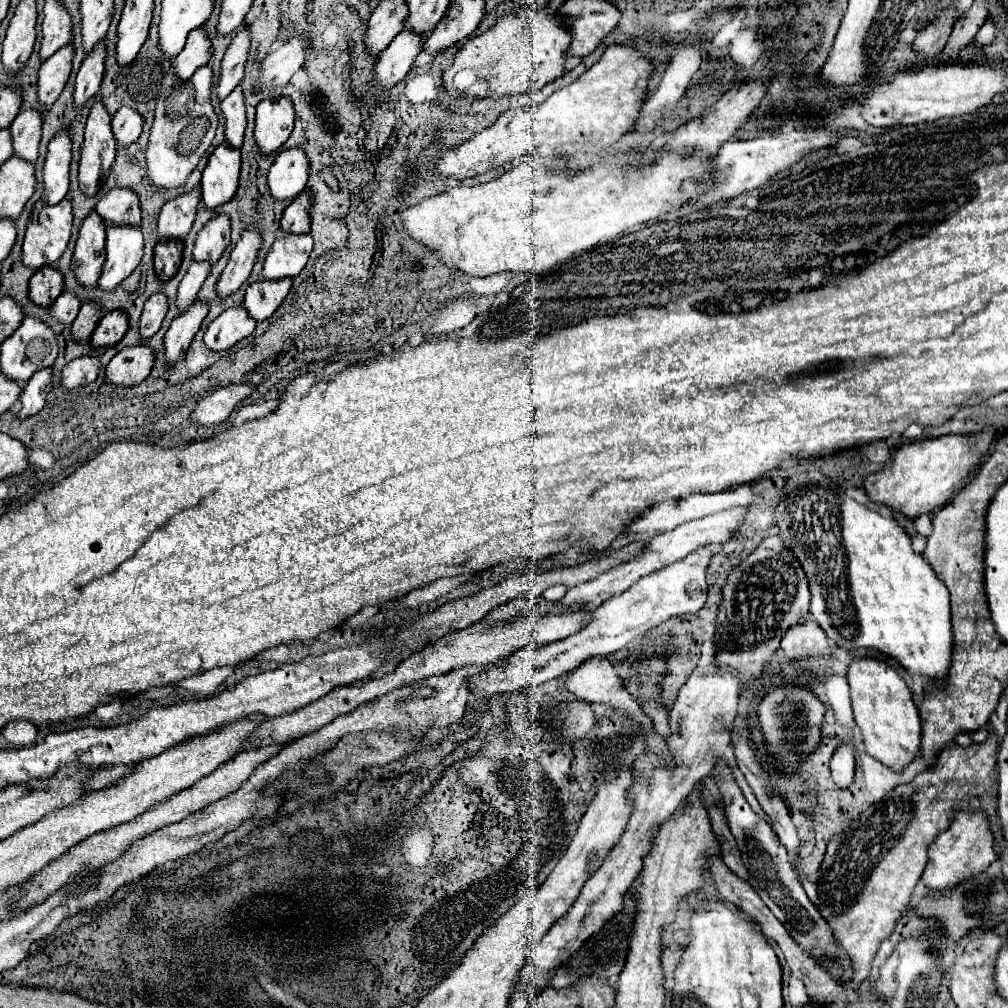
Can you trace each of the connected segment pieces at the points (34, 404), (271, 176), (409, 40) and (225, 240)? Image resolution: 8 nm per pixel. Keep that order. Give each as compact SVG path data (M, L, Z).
M40 369L40 371L36 371L36 375L32 375L32 379L26 383L26 387L22 389L22 395L20 395L22 409L18 411L18 419L32 417L44 407L46 395L50 391L50 383L52 383L50 369Z
M300 147L278 153L268 171L268 189L274 199L296 199L308 181L308 159Z
M408 29L400 31L392 39L392 43L376 59L376 91L388 91L408 75L416 55L422 51L422 43L424 37Z
M216 215L212 221L204 225L204 229L196 237L194 245L194 261L208 261L214 265L224 249L230 243L230 221L226 215Z

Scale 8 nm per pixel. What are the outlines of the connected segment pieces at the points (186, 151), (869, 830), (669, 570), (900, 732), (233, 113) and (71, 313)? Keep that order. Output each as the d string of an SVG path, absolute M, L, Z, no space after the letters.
M200 67L188 81L172 85L164 95L158 97L156 117L150 129L150 139L146 147L146 169L148 179L158 189L182 187L188 175L198 165L204 151L214 139L218 125L218 115L210 105L212 71L210 67Z
M988 735L988 739L986 739L984 743L972 743L972 745L968 745L968 747L960 747L960 745L952 745L952 747L956 747L956 749L942 749L942 753L938 755L936 767L932 767L932 771L924 771L924 773L916 775L914 781L910 781L910 783L906 783L906 785L898 785L896 789L892 789L892 793L886 795L880 803L872 805L872 807L864 813L862 819L854 821L842 835L834 837L834 839L828 843L828 851L826 851L826 855L824 855L824 861L822 861L822 867L820 867L820 873L818 873L818 895L820 895L820 899L818 899L816 907L820 909L822 917L828 921L828 925L832 927L836 939L838 939L840 945L848 951L848 955L850 955L850 959L852 959L852 963L854 963L854 977L852 977L852 983L850 983L852 989L856 989L856 987L868 977L868 973L870 973L870 963L872 963L872 959L874 959L874 955L876 955L878 943L884 941L884 939L894 931L896 921L906 913L908 903L910 903L910 895L912 895L912 891L914 891L914 885L916 885L916 881L920 879L920 875L922 875L922 871L924 871L924 867L926 867L926 851L928 851L930 843L932 843L942 831L948 829L948 821L950 821L950 817L952 817L952 811L964 807L964 809L984 809L984 811L988 811L988 815L994 815L994 795L992 795L992 791L996 791L996 737L994 737L994 735Z
M706 545L684 559L654 571L650 575L644 575L636 585L632 585L628 591L608 599L594 611L594 619L576 635L570 635L562 641L550 643L546 647L536 649L532 644L524 649L512 653L508 657L508 665L504 669L490 669L484 675L476 675L470 679L474 697L486 697L494 693L512 693L520 689L528 689L534 685L542 685L550 679L556 679L564 675L566 671L574 669L582 661L590 657L604 657L614 651L624 649L634 639L646 635L650 629L658 627L666 619L674 615L686 615L686 613L698 613L706 603L706 567L710 563L710 557L714 555L714 547Z
M856 659L848 667L848 685L852 697L854 719L862 729L866 753L880 763L902 771L920 751L920 715L912 701L912 693L900 673L882 659Z
M236 87L222 103L220 103L220 111L226 119L226 143L232 149L240 149L242 147L242 137L244 137L244 129L246 129L246 111L244 111L244 97L242 97L242 89Z
M62 293L62 295L52 303L50 315L52 315L56 321L60 321L60 323L70 325L70 323L76 319L78 309L80 309L80 301L78 301L72 293Z

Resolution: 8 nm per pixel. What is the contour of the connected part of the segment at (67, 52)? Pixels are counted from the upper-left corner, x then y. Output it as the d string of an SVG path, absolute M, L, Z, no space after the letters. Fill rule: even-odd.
M66 45L60 51L56 51L46 63L42 63L38 73L38 93L36 93L42 111L48 111L62 93L70 75L72 57L74 57L74 49L72 45Z

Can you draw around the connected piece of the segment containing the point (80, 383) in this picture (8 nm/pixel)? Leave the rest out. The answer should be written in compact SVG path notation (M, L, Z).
M80 357L80 359L74 359L74 361L70 361L62 369L60 385L66 391L78 389L78 387L86 387L92 381L96 381L98 369L100 369L100 361L96 357Z

